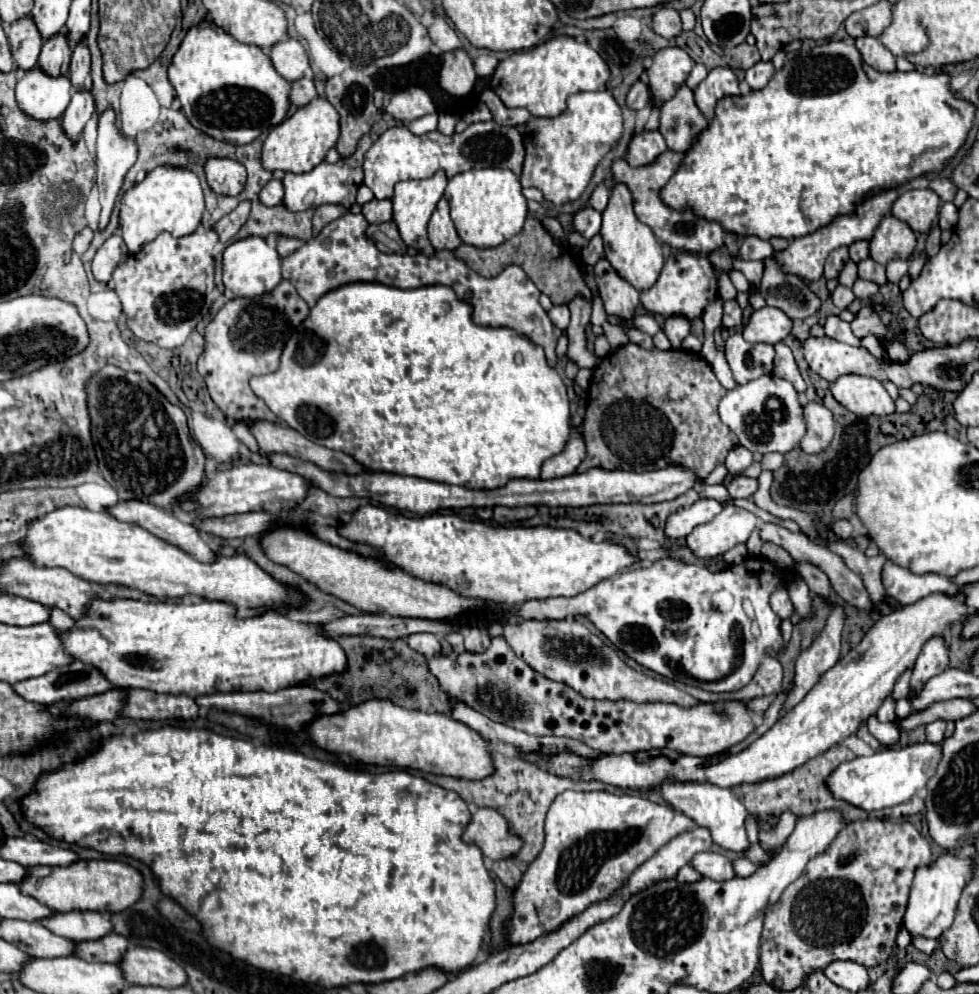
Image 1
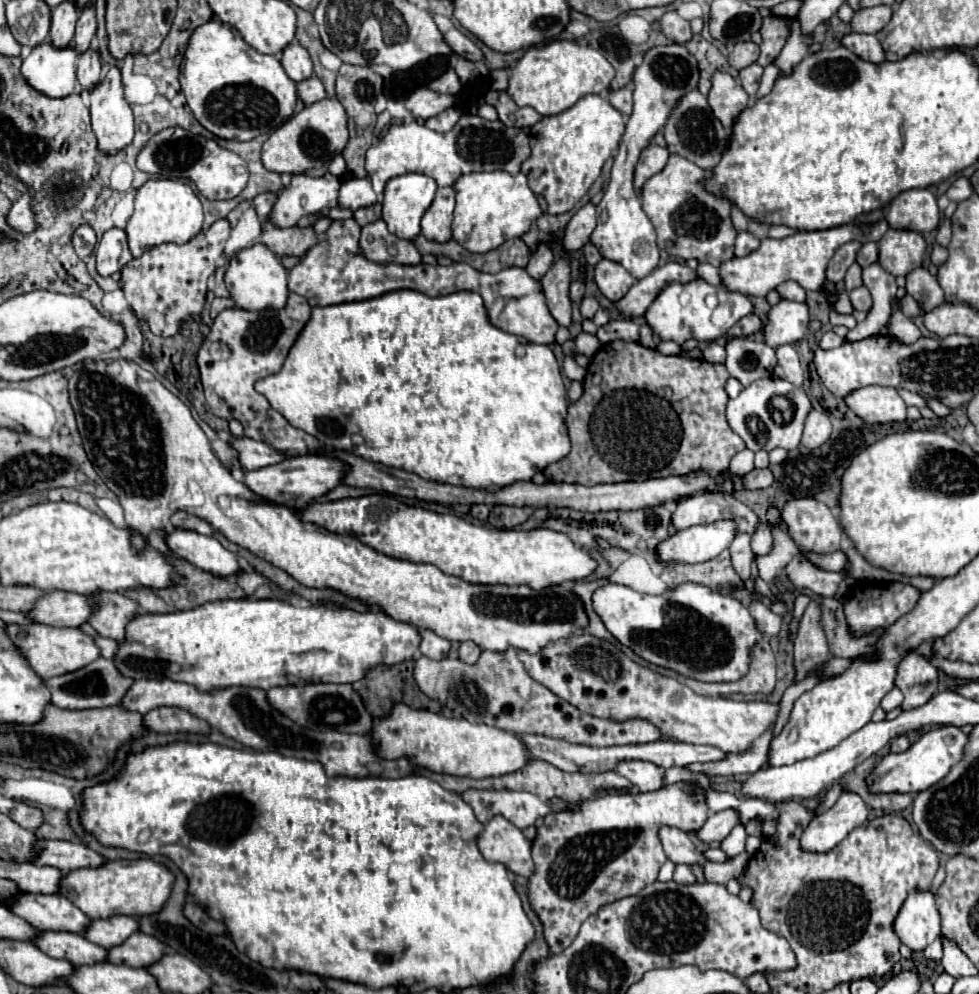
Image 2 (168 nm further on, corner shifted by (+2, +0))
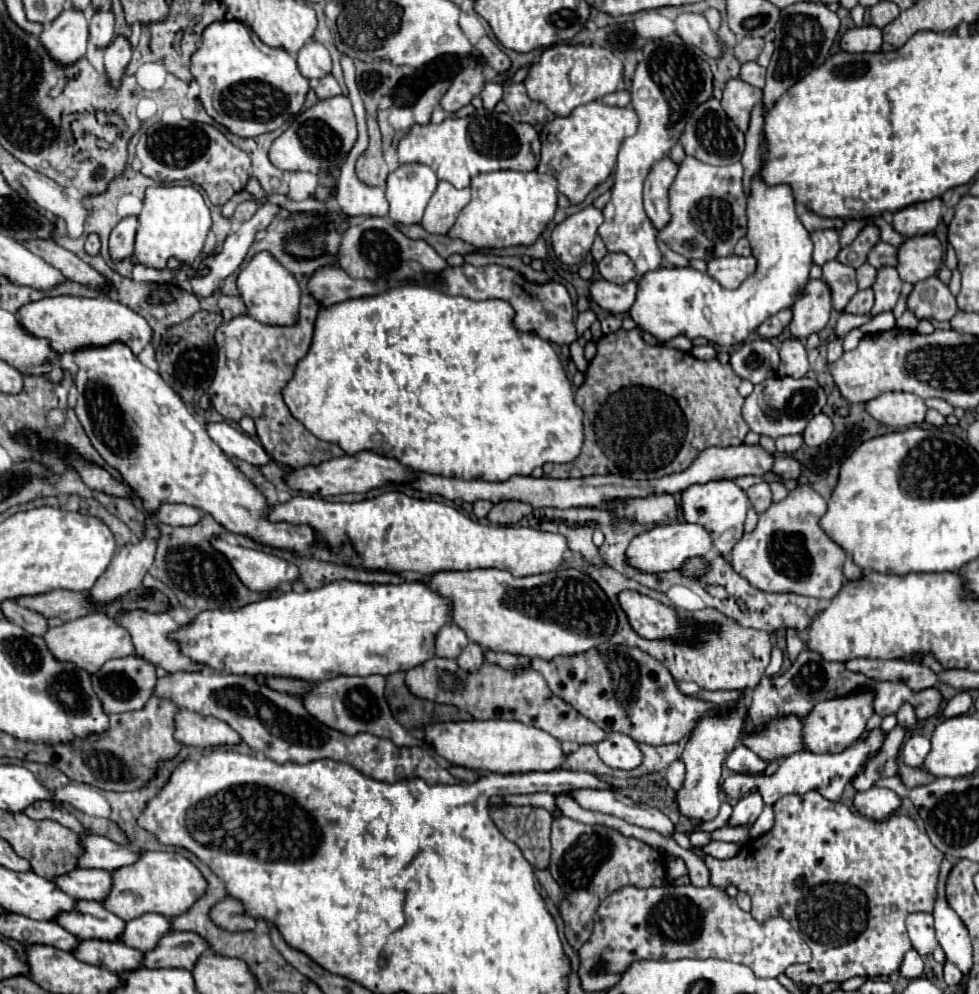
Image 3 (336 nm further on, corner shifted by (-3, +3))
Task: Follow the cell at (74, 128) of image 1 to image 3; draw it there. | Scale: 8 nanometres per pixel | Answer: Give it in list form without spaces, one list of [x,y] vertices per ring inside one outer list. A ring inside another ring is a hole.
[[[95,10],[89,24],[91,42],[95,46],[107,46],[115,38],[113,26],[115,26],[115,14],[111,10]]]

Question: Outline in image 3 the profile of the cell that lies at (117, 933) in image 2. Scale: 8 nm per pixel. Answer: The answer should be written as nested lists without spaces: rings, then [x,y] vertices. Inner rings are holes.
[[[143,914],[143,916],[127,922],[127,930],[125,930],[121,942],[131,948],[147,952],[167,932],[171,932],[171,918],[161,916],[161,914]]]

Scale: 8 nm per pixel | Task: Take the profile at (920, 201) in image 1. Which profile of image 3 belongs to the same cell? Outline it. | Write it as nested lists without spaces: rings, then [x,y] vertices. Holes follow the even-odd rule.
[[[933,198],[929,202],[919,202],[907,206],[893,214],[893,228],[903,236],[931,234],[941,220],[941,200]]]

